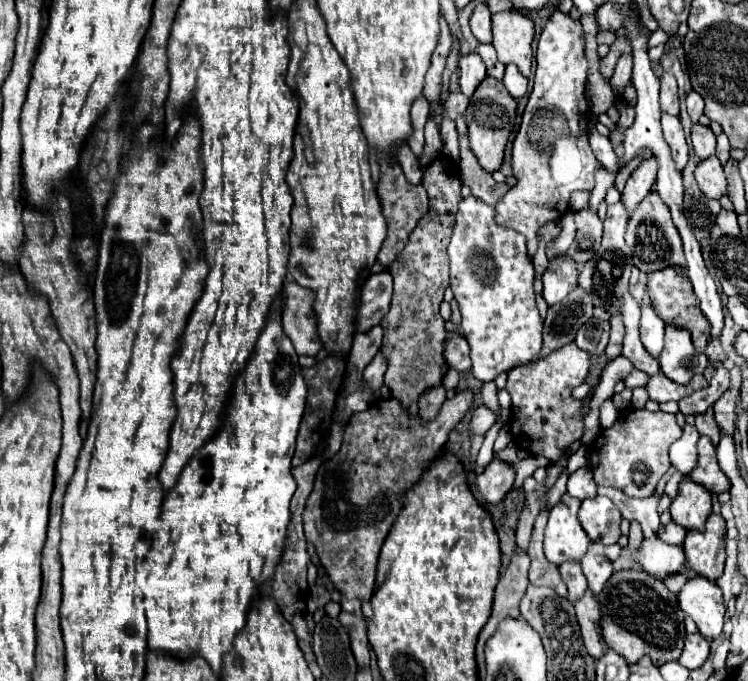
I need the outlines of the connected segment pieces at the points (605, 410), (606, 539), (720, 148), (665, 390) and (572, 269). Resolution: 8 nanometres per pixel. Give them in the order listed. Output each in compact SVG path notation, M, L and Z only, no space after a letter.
M608 398L608 400L600 406L600 426L602 426L602 428L608 428L608 426L612 426L612 424L616 422L616 418L618 418L618 410L616 410L616 406L612 404L612 398Z
M606 496L584 500L578 510L578 520L592 542L600 542L606 546L618 542L620 538L622 516Z
M720 134L716 137L716 156L720 160L721 164L724 166L730 159L730 143L729 139Z
M654 374L650 378L650 382L646 384L646 390L648 390L650 398L656 400L656 402L668 402L668 400L678 402L680 398L690 396L692 392L696 392L696 390L700 390L704 386L708 386L708 382L706 382L706 378L702 374L696 374L696 378L692 378L686 386L680 386L680 384L672 382L664 374Z
M556 256L554 260L550 260L546 272L542 274L542 282L544 282L544 300L548 302L548 306L560 302L566 298L568 290L572 290L572 286L578 284L578 266L572 258L564 256Z

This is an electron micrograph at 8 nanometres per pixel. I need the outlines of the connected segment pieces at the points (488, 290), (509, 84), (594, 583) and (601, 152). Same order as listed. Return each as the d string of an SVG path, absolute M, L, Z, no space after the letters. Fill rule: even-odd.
M470 196L460 202L454 234L448 244L448 262L450 262L450 288L458 300L462 314L462 334L470 344L472 374L482 382L492 382L500 372L508 368L522 366L538 356L542 348L542 320L534 300L534 268L526 248L526 238L506 226L500 226L496 220L494 206Z
M508 64L506 66L506 72L504 72L504 78L502 78L506 90L510 92L512 98L522 98L526 94L526 88L528 88L528 80L520 74L520 70L516 70L514 64Z
M588 550L584 554L584 558L580 560L582 564L582 572L584 576L588 578L588 588L594 592L594 594L600 594L600 590L604 588L604 584L608 582L608 578L612 576L614 572L614 566L612 562L604 556L604 554L598 554L594 550Z
M590 128L588 138L590 138L590 146L592 146L596 158L598 158L608 170L616 170L618 158L616 158L616 154L614 154L614 148L612 148L610 140L608 140L606 136L602 136L596 128Z

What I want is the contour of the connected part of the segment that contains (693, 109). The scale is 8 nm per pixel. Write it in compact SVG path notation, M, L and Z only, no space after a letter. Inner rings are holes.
M692 90L692 92L686 96L686 106L688 106L688 114L690 114L692 122L698 122L698 118L702 116L702 110L704 110L704 100L702 100L702 96Z

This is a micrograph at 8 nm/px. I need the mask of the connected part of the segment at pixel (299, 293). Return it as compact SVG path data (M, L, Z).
M296 282L284 284L284 312L282 326L292 340L298 354L316 356L320 352L320 340L316 334L316 316L312 314L312 302L316 294L312 290L296 286Z

